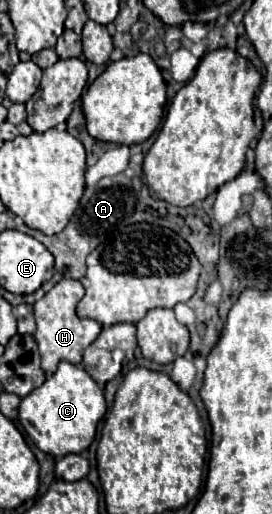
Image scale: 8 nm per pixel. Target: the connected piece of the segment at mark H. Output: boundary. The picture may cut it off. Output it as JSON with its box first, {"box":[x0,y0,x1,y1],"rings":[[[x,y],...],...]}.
{"box":[33,280,101,376],"rings":[[[61,280],[57,282],[41,300],[33,304],[35,310],[35,322],[37,330],[33,338],[37,340],[39,354],[41,354],[41,368],[45,370],[47,376],[51,376],[57,370],[57,364],[67,360],[71,364],[81,364],[83,350],[99,336],[101,324],[89,318],[79,318],[75,314],[77,302],[83,298],[85,290],[79,280]]]}

